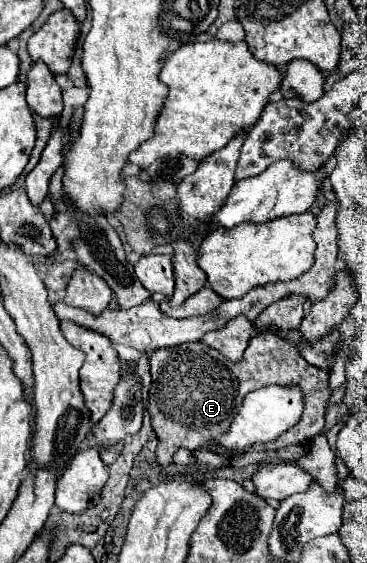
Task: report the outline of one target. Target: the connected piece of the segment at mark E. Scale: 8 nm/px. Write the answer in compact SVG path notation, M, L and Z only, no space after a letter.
M259 332L251 338L241 362L231 362L223 358L217 350L203 342L187 342L173 348L161 348L151 352L151 392L149 392L149 414L151 424L157 434L157 460L167 466L179 448L197 450L199 446L221 436L233 422L237 410L243 404L247 392L261 386L279 384L299 384L305 392L305 412L297 426L281 434L269 444L253 446L251 450L279 450L289 444L309 444L325 426L325 406L331 396L329 372L311 366L289 340L279 338L273 332Z

